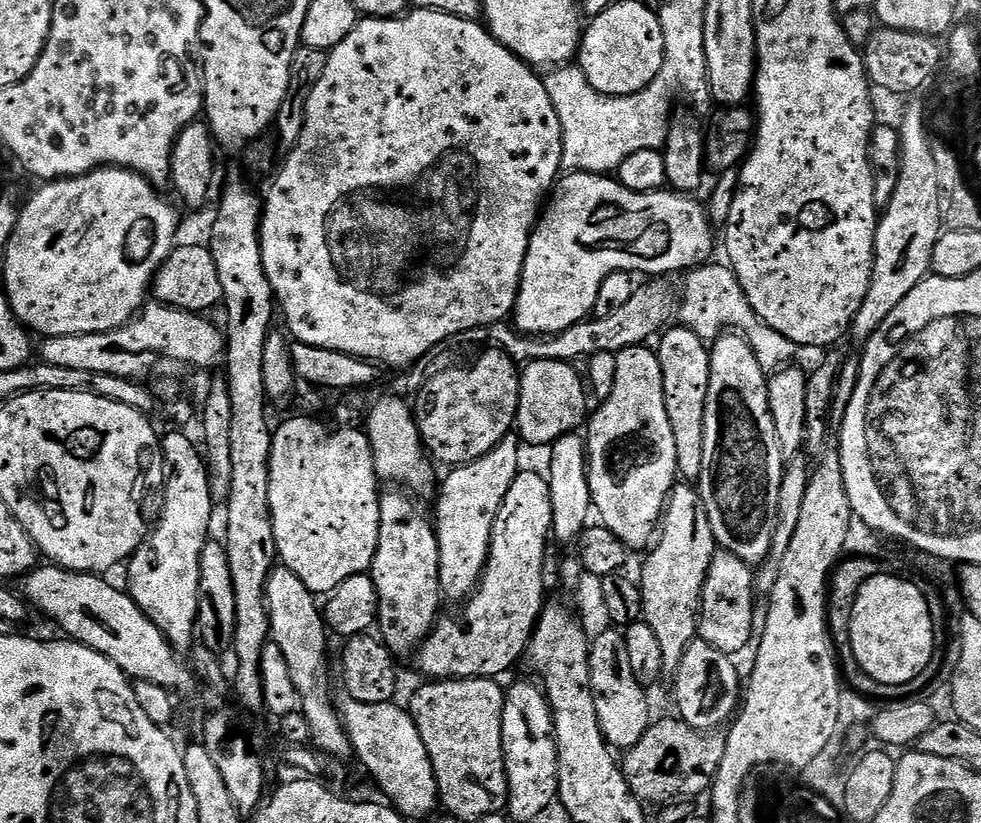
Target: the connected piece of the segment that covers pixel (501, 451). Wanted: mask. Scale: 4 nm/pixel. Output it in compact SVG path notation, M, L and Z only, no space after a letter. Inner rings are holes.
M509 434L490 454L478 458L469 464L461 464L453 467L448 477L443 477L438 488L436 500L436 516L434 515L434 527L438 538L438 578L440 579L440 591L445 597L452 600L467 601L468 597L476 591L480 583L480 575L488 561L488 547L492 537L494 518L502 506L502 498L506 498L506 490L510 490L510 482L522 470L520 464L520 448L522 444L515 435Z

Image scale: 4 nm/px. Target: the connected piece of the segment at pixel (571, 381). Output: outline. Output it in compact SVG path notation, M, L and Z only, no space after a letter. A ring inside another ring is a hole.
M550 359L536 360L523 367L514 428L527 447L550 446L560 436L577 431L585 423L588 392L581 373L579 376L573 368L569 361Z

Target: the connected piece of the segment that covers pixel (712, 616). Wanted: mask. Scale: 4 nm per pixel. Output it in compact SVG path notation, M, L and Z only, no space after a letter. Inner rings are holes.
M717 550L714 558L710 562L710 568L704 579L702 586L702 594L700 595L700 610L698 613L698 636L710 646L714 646L714 650L718 650L722 654L735 657L736 652L740 652L748 643L751 645L754 640L754 632L752 636L752 627L757 627L758 612L756 616L756 603L758 597L754 589L754 568L753 565L742 562L742 558L738 558L733 552L725 552Z

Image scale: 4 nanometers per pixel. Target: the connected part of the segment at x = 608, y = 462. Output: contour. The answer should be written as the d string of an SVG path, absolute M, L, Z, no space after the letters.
M648 346L623 348L616 353L618 374L614 374L614 390L610 390L608 397L599 405L600 409L591 413L586 424L588 481L595 515L600 515L599 523L609 528L629 550L647 549L653 543L668 495L678 480L678 450L674 446L674 430L670 430L670 414L666 414L662 366L659 355L650 349Z

